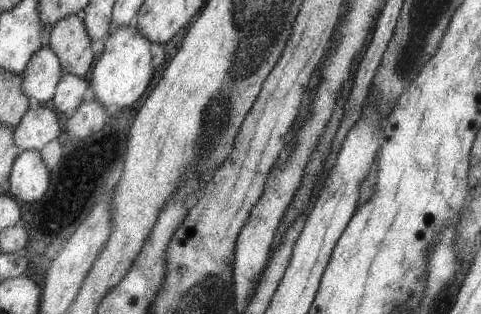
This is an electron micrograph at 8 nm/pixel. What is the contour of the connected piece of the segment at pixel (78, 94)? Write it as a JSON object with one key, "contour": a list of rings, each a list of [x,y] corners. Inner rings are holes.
{"contour":[[[64,73],[56,86],[55,94],[49,106],[55,112],[63,112],[68,116],[81,106],[83,96],[90,84],[83,77],[71,73]]]}

